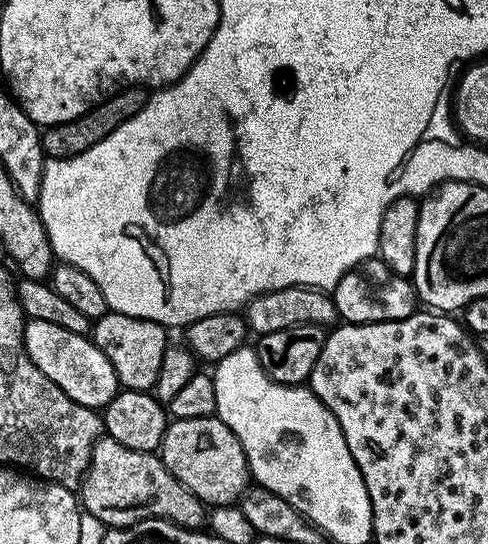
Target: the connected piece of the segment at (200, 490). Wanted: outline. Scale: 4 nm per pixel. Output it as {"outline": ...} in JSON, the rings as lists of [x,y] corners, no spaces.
{"outline":[[[218,416],[194,420],[177,418],[169,421],[162,436],[158,457],[181,484],[190,488],[190,492],[194,492],[194,496],[198,496],[209,507],[239,503],[245,490],[249,489],[250,475],[246,452],[242,452],[238,436],[234,436],[227,422]]]}

